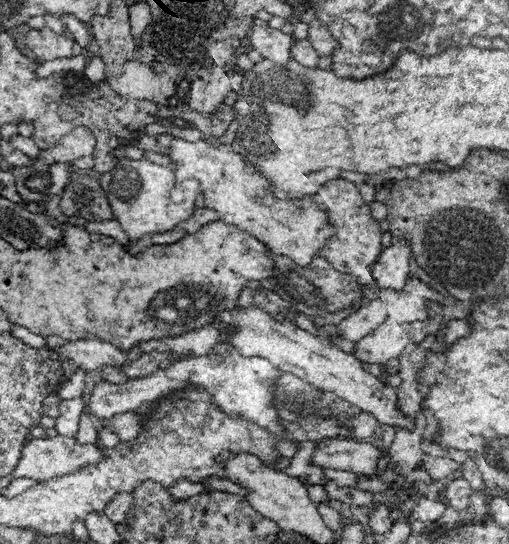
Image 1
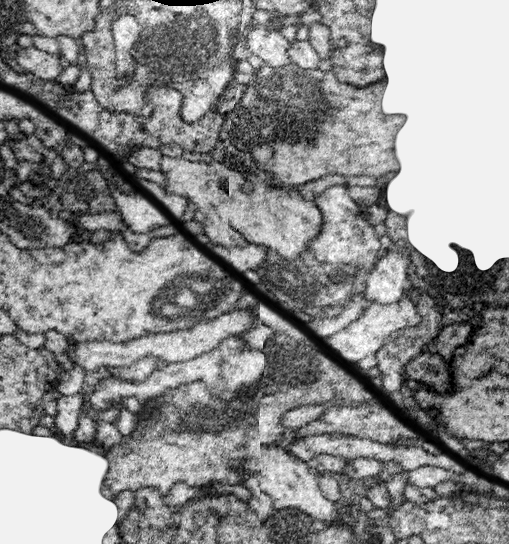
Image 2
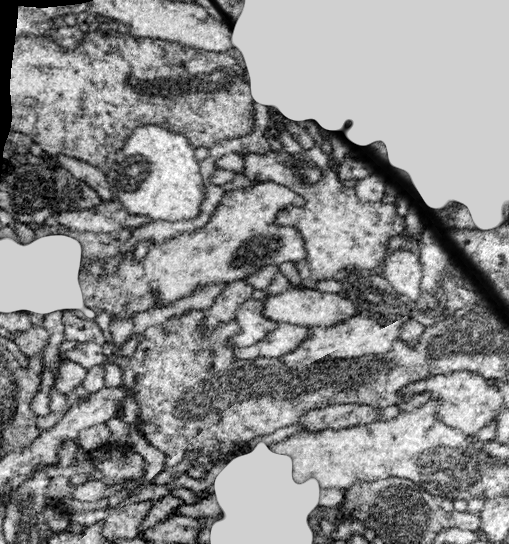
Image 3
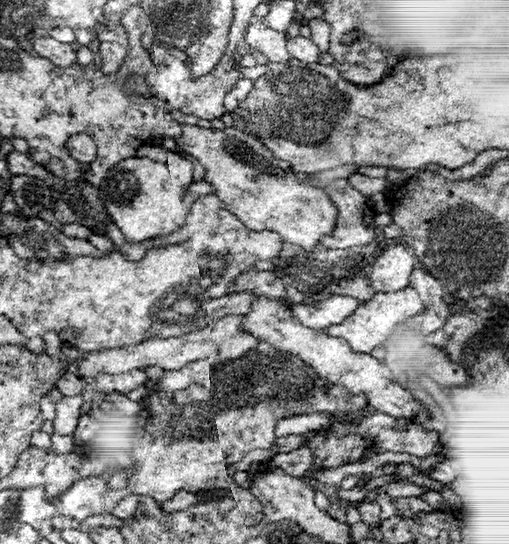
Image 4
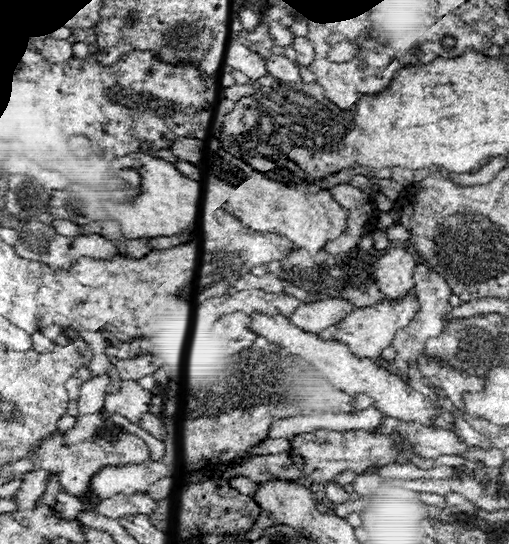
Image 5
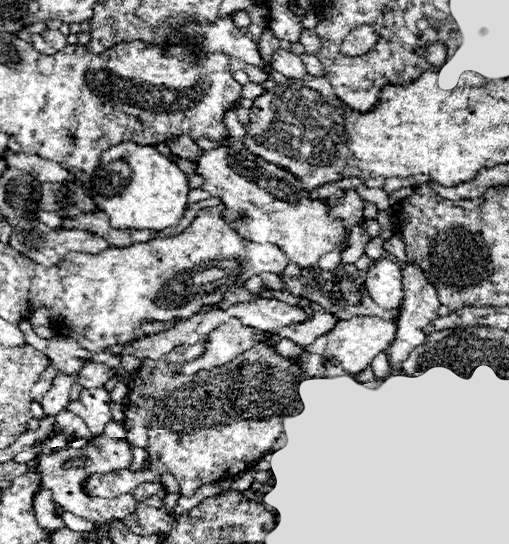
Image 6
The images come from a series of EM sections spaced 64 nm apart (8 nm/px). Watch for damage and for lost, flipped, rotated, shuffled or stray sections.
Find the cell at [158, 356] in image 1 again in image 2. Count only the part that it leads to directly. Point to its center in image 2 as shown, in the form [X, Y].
[138, 372]

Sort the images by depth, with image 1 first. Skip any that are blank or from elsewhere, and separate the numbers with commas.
1, 2, 4, 5, 6, 3

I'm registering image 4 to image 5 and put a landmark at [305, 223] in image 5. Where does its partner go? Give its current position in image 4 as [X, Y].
[302, 221]

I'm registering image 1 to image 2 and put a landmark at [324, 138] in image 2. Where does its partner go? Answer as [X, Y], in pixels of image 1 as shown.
[324, 133]

